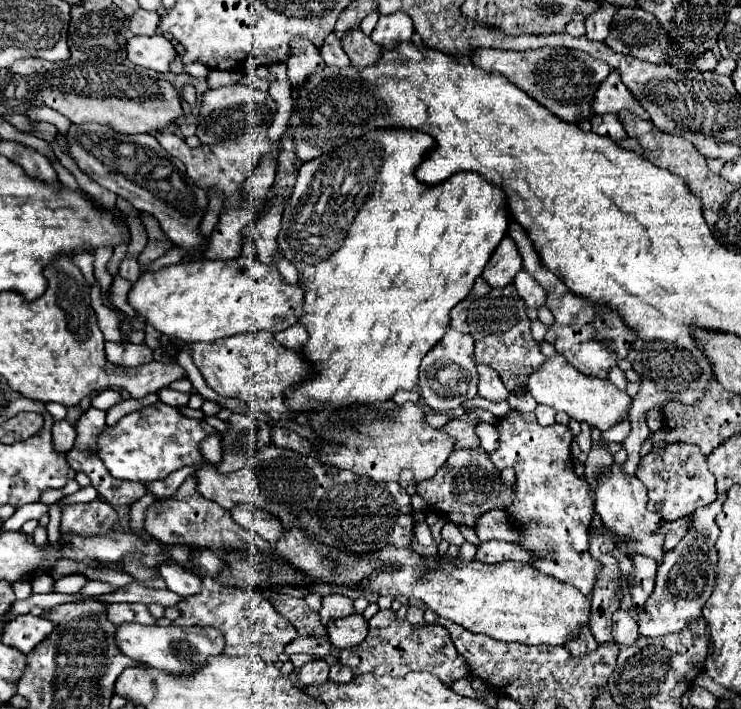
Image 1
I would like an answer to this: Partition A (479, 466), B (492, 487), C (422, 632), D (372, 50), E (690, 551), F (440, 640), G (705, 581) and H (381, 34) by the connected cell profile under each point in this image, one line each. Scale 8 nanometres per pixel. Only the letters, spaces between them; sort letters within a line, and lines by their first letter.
A B
C F
D
E G
H

